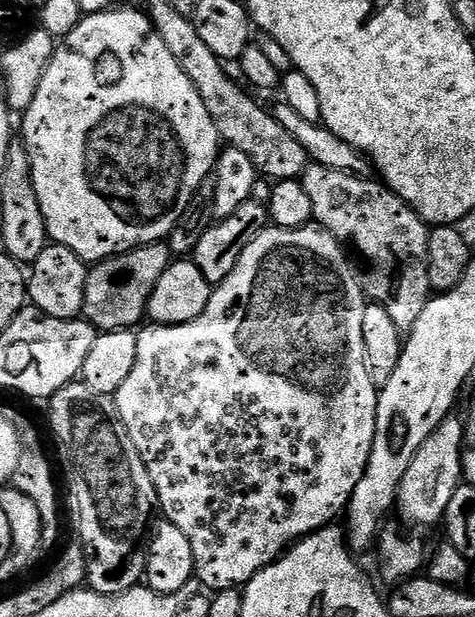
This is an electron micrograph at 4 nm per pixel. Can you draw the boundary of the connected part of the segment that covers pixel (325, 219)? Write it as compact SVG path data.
M314 163L308 164L301 178L309 203L313 203L313 218L318 228L327 230L335 242L347 254L368 302L385 307L393 323L404 331L410 331L421 311L425 311L433 290L427 270L427 235L429 226L411 206L400 199L393 190L375 179L354 177L341 171L326 169Z

